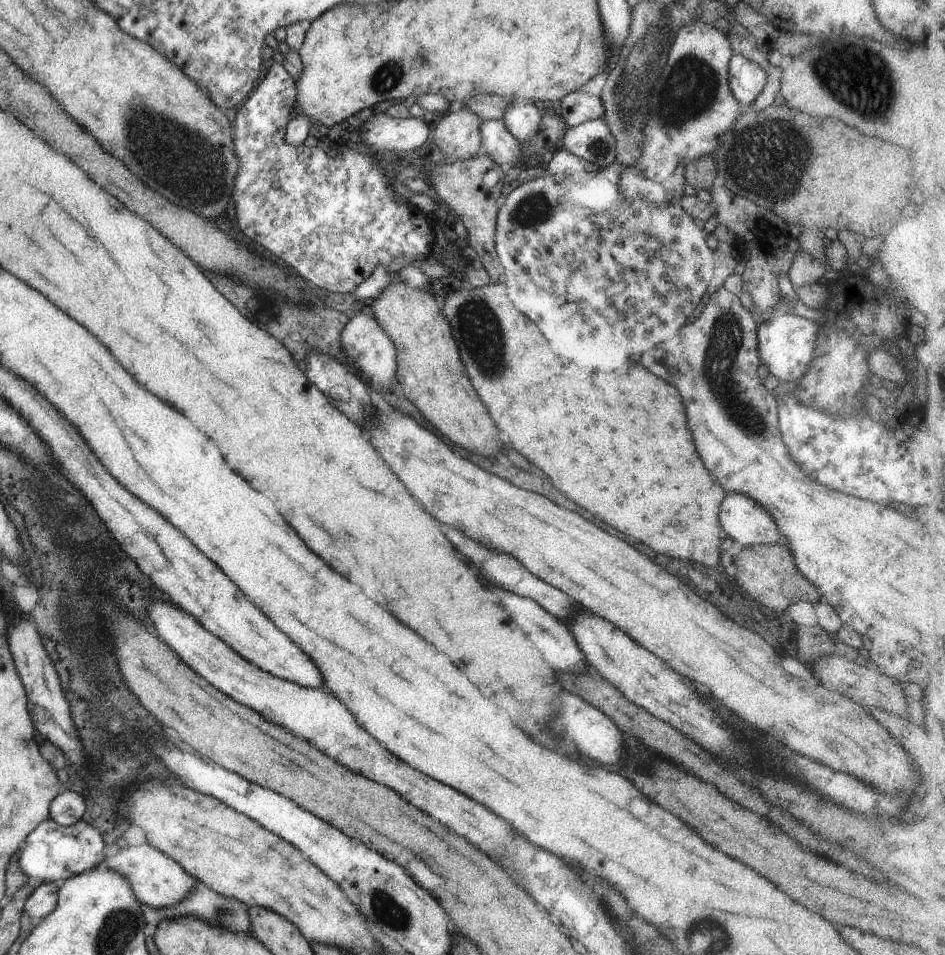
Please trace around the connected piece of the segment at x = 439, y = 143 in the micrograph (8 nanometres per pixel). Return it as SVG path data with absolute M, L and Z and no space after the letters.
M465 105L464 108L451 108L434 130L436 148L442 150L451 162L476 156L482 142L482 122L484 119L478 118L478 114Z

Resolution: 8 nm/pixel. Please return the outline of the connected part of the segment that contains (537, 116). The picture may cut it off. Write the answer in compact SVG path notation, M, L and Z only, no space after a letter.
M515 100L502 120L506 128L521 142L530 142L540 132L543 114L534 102Z

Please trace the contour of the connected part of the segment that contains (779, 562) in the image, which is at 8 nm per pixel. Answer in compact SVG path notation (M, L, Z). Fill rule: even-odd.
M784 544L745 546L735 556L734 562L737 569L734 581L738 587L752 597L754 602L757 602L759 605L762 604L771 610L782 612L790 604L796 604L800 600L806 600L811 603L822 600L817 587L798 570L792 552Z

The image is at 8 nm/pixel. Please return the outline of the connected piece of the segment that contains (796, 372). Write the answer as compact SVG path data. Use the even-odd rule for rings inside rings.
M776 313L770 316L768 320L759 323L757 330L758 354L760 355L760 364L766 366L769 375L774 376L778 382L794 382L803 378L804 372L808 370L810 362L814 360L814 348L818 339L815 336L818 333L818 322L812 322L811 319L793 315L790 313Z

